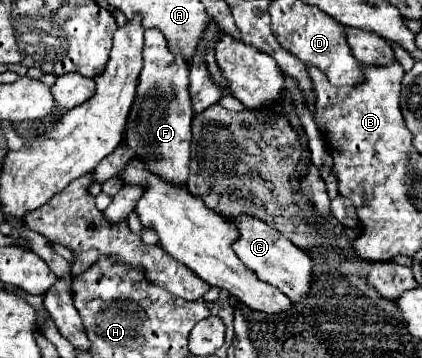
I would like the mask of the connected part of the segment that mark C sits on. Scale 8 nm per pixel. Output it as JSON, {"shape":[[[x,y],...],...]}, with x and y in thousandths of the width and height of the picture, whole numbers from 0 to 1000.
{"shape":[[[569,598],[559,609],[540,609],[550,631],[564,642],[564,670],[555,670],[555,704],[559,715],[597,754],[607,771],[654,804],[664,804],[687,838],[706,844],[735,816],[735,765],[739,765],[739,726],[735,715],[697,687],[682,665],[673,665],[659,642],[640,637],[630,620]]]}

